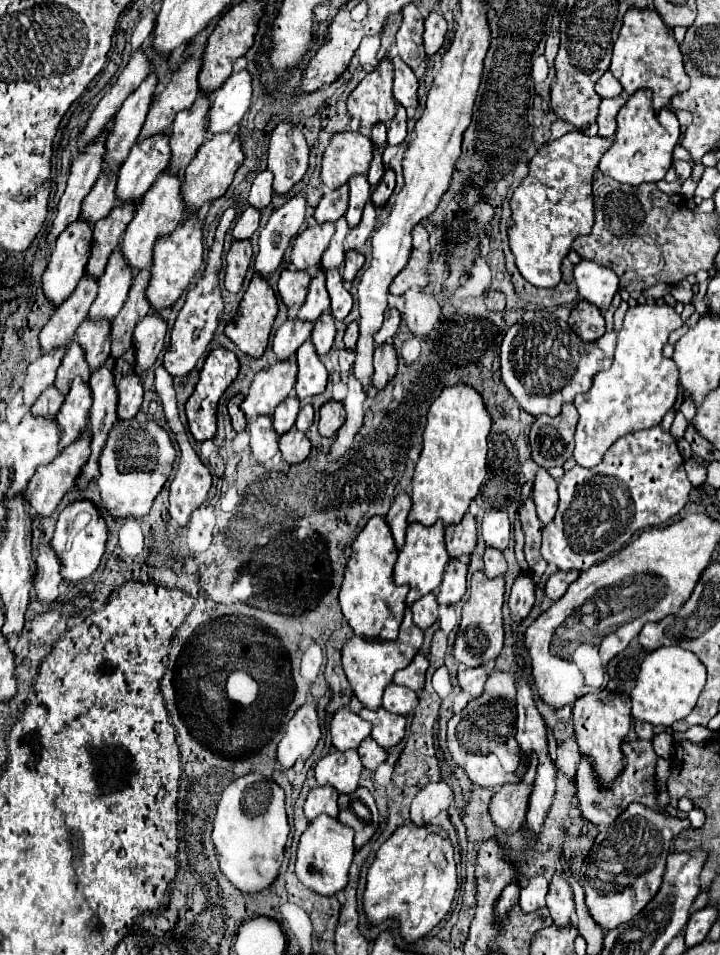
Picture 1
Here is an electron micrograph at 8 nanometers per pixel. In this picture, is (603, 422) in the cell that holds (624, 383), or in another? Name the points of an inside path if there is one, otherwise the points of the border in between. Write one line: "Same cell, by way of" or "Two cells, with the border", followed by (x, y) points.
Same cell, by way of (604, 404)

